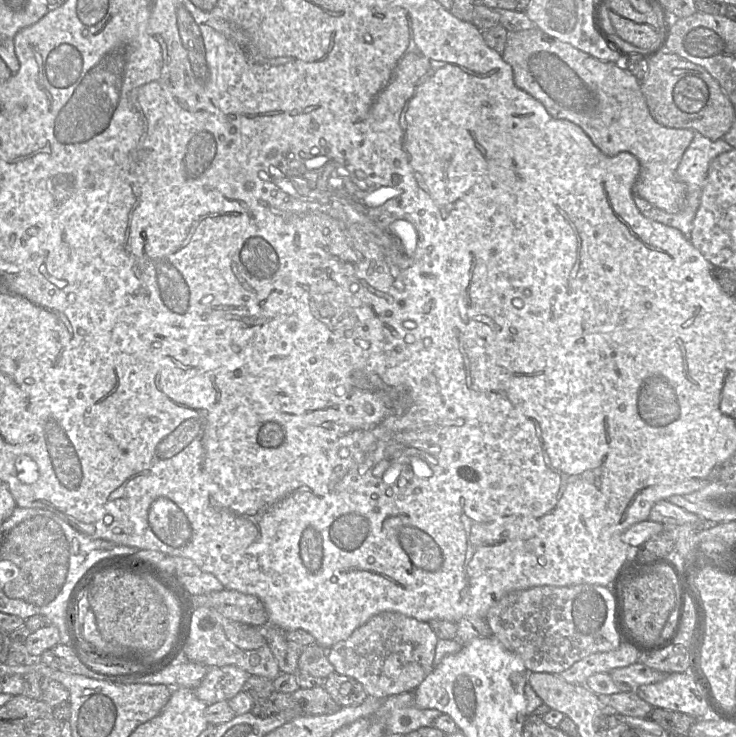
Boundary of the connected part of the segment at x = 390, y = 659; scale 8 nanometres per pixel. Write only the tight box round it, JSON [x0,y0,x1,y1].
[327,612,439,699]

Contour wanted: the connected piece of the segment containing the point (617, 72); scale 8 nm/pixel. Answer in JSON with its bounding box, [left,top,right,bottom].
[501,28,695,214]

